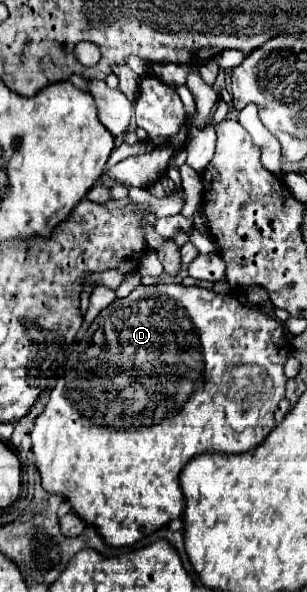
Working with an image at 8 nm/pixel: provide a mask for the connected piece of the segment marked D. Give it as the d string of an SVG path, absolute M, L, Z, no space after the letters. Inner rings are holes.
M172 283L172 285L148 285L148 287L138 285L138 287L136 287L128 297L124 297L124 299L116 299L110 307L106 307L106 309L104 309L96 319L94 319L94 323L88 327L88 331L86 331L84 339L82 339L80 343L76 343L76 345L74 345L74 351L68 355L68 361L66 361L66 367L64 367L64 375L58 379L56 387L50 391L50 399L48 399L48 403L46 403L46 407L44 407L44 411L36 417L36 423L34 423L34 429L32 429L32 433L30 433L30 439L32 439L34 463L36 463L36 469L40 471L44 491L48 491L48 493L56 493L56 495L60 495L64 501L68 501L68 503L72 505L72 511L74 511L74 513L76 513L76 515L78 515L86 525L94 525L94 527L96 527L96 531L98 531L98 535L102 535L102 539L106 539L106 543L108 543L110 547L126 547L126 545L132 545L132 543L140 541L142 537L148 537L150 533L158 531L160 527L164 527L166 523L170 523L172 519L178 519L178 517L182 515L182 511L184 511L184 495L182 495L180 485L178 485L178 475L180 475L182 467L184 467L192 457L202 455L202 453L246 453L246 451L250 451L250 449L258 447L258 443L262 443L262 441L266 439L266 435L274 429L274 409L276 409L276 405L280 403L280 399L282 399L282 397L284 397L284 393L286 393L286 381L288 381L288 379L286 379L286 375L284 375L284 363L286 363L286 359L288 359L288 353L290 353L290 347L288 347L288 341L284 339L284 329L282 329L280 321L266 317L266 315L264 315L256 305L246 303L246 299L244 299L244 295L242 295L242 293L216 295L214 291L208 291L208 289L204 289L204 287L184 287L184 285L178 285L178 283ZM236 365L256 365L256 369L258 369L258 367L260 367L260 369L264 369L264 377L256 377L256 419L228 419L228 417L226 417L226 411L224 411L222 407L218 407L218 405L220 405L220 395L216 395L216 393L218 393L218 391L220 391L220 387L222 387L224 375L226 375L230 369L234 369Z

